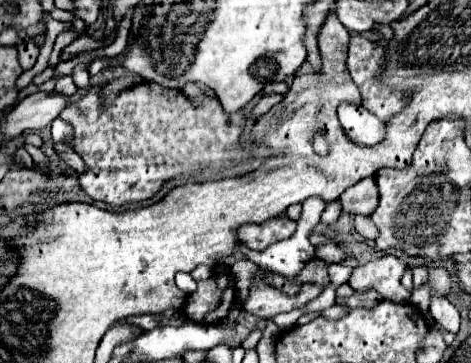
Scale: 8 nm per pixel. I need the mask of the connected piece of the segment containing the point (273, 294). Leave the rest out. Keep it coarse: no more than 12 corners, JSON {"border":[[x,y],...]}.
{"border":[[258,274],[244,310],[272,318],[302,308],[322,294],[322,286],[304,284],[288,296]]}

